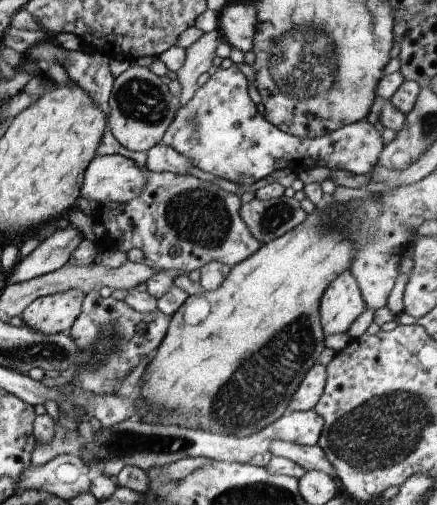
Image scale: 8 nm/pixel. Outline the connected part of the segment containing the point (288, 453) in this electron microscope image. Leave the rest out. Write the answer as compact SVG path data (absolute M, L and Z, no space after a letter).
M273 440L271 453L273 456L290 459L298 466L304 467L307 471L325 472L328 476L338 481L336 469L317 444L299 445L290 441Z

